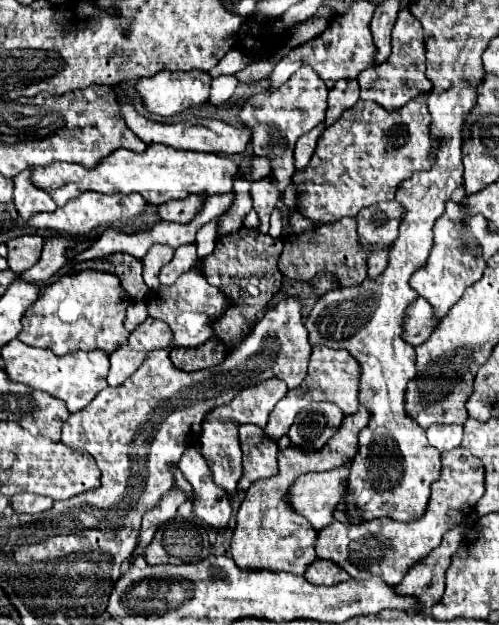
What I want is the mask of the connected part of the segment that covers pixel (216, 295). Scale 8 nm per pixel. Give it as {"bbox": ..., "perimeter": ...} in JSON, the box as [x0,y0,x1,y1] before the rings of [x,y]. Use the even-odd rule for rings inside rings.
{"bbox":[148,269,230,347],"perimeter":[[[192,269],[180,275],[174,285],[160,287],[156,293],[152,293],[148,301],[148,315],[170,325],[170,329],[174,331],[174,347],[198,347],[214,335],[210,323],[224,313],[228,303],[230,301],[218,287],[210,285],[200,271]]]}

